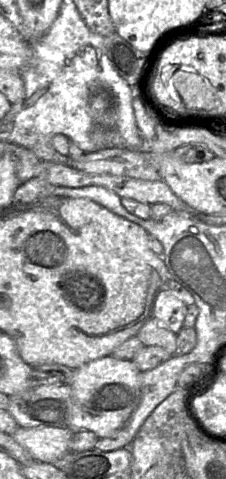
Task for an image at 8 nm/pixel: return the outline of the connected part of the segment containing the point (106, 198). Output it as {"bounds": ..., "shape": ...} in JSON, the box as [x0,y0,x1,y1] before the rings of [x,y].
{"bounds":[52,185,128,218],"shape":[[[52,185],[52,196],[89,199],[118,216],[123,218],[128,216],[128,211],[121,204],[121,197],[108,188],[100,186],[73,188]]]}

